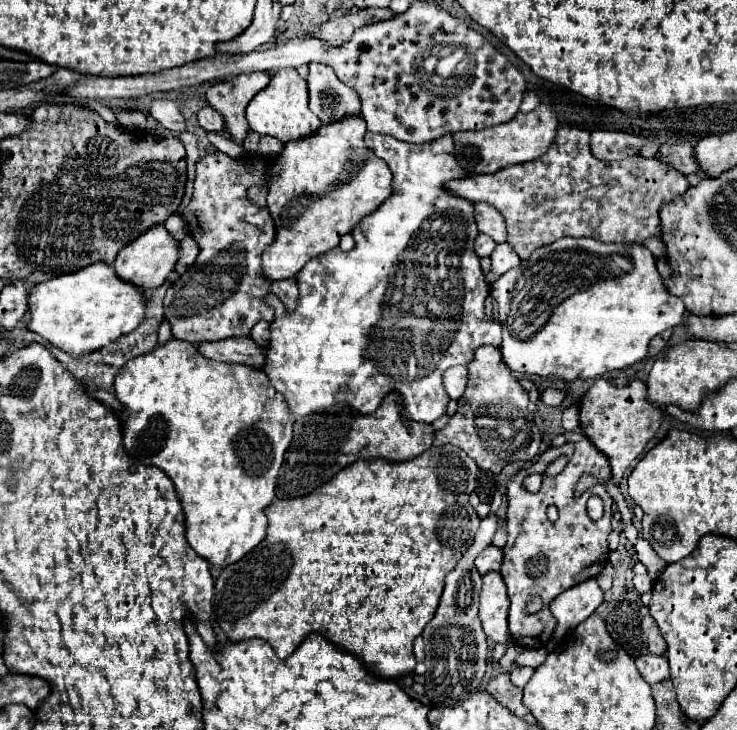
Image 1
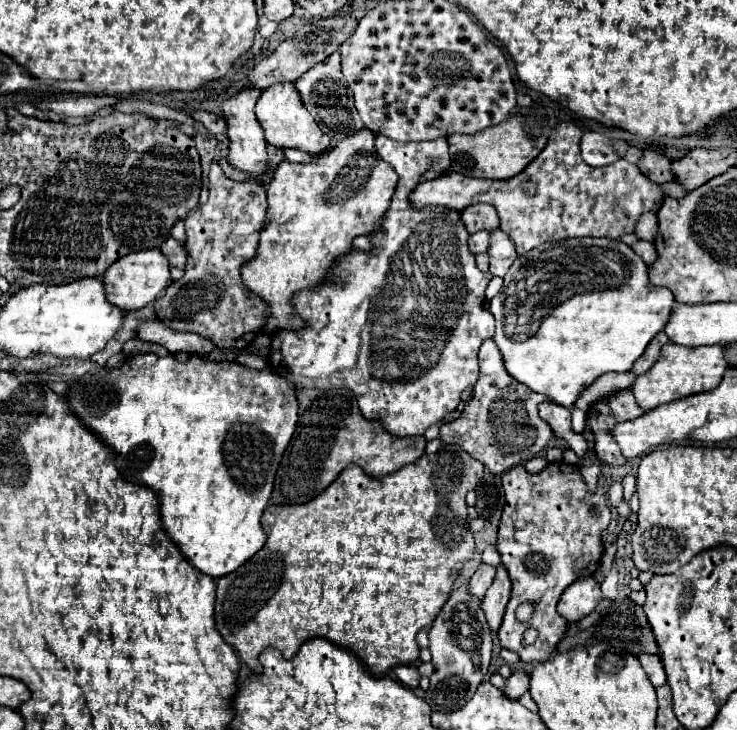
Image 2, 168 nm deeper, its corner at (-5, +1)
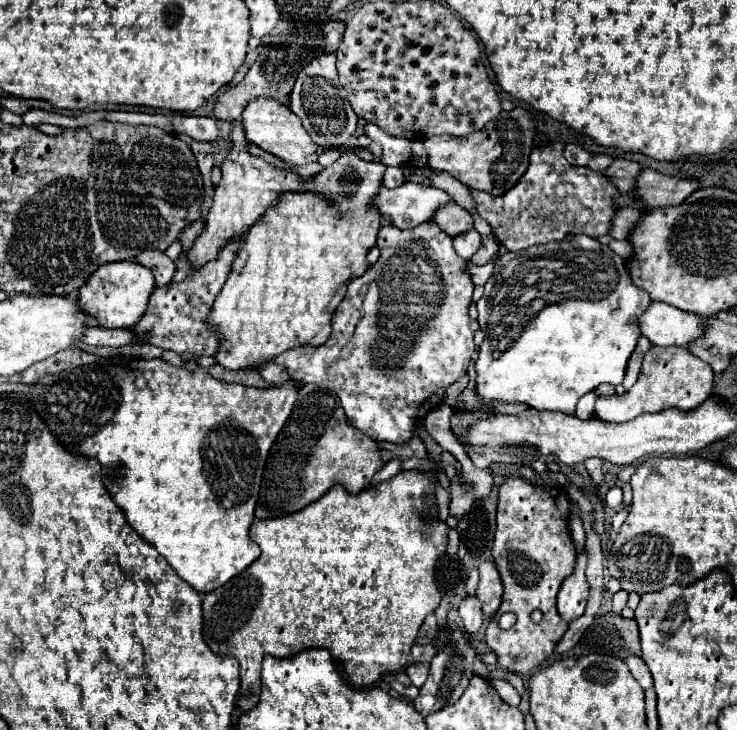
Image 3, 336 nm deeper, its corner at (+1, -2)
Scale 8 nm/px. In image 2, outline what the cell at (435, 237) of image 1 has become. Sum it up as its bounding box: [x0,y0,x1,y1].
[269,134,495,436]

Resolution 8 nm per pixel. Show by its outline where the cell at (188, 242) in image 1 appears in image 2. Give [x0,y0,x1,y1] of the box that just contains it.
[161,238,187,280]

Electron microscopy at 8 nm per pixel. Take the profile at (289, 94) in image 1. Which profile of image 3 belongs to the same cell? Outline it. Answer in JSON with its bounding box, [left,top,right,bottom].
[241,99,323,167]

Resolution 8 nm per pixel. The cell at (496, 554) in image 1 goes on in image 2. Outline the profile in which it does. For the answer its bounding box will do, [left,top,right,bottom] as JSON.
[469,564,495,598]

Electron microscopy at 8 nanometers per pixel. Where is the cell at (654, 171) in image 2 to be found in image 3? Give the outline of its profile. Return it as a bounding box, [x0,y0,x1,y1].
[603,159,641,193]

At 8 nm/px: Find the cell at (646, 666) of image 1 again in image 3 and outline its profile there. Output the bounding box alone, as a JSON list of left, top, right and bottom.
[625,657,653,689]

